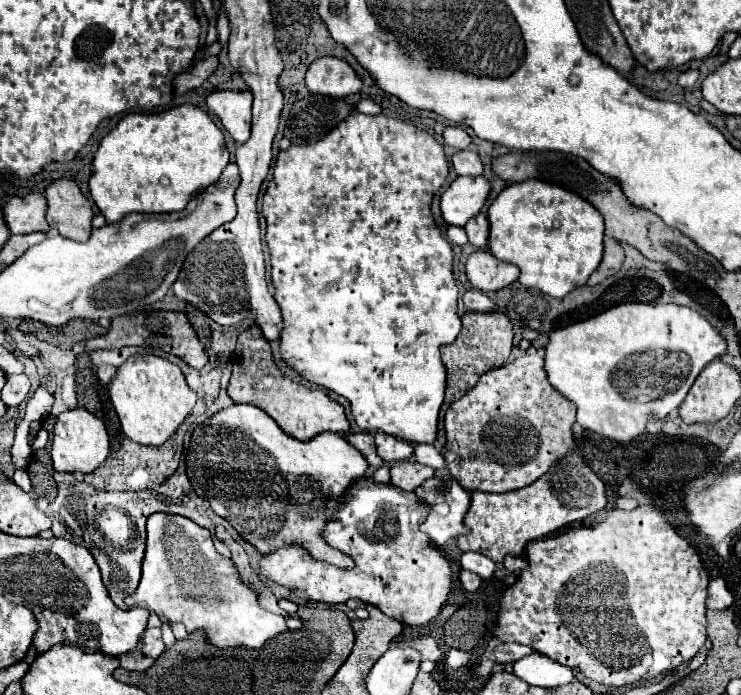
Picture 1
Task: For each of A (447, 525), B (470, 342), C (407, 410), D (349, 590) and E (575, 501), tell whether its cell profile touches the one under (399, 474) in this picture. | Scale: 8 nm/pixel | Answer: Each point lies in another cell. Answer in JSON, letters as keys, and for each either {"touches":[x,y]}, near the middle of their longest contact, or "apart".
{"A":{"touches":[424,480]},"B":"apart","C":"apart","D":{"touches":[400,489]},"E":"apart"}

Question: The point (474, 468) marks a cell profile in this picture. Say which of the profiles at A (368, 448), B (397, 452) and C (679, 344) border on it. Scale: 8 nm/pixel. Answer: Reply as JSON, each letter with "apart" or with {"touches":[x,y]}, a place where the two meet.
{"A":"apart","B":"apart","C":{"touches":[557,391]}}

